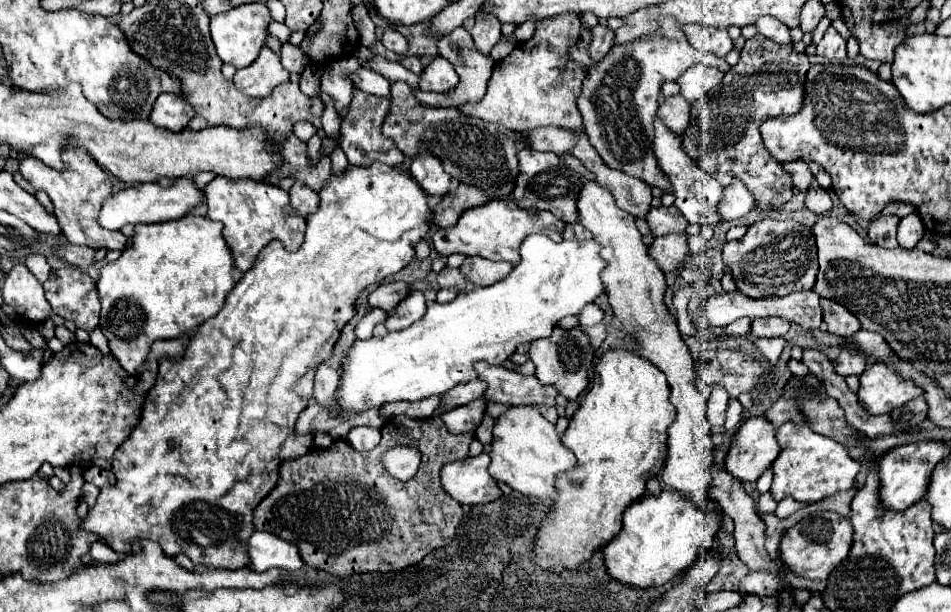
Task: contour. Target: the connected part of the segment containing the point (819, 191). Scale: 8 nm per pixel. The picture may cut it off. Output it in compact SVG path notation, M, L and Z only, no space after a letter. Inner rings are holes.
M816 181L812 183L812 187L806 193L806 207L816 215L826 215L832 209L832 199L830 199L828 191L818 187Z

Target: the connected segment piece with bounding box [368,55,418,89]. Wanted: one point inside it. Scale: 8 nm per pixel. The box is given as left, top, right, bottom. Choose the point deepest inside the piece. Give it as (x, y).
(392, 70)

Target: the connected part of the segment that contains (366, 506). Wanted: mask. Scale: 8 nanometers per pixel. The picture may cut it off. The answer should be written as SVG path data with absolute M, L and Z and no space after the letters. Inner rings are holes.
M398 415L390 419L380 429L380 447L372 451L360 453L344 439L338 439L328 449L312 449L296 461L286 461L282 465L276 487L254 509L254 527L258 531L268 531L290 543L296 543L306 565L322 569L338 579L350 577L352 573L400 571L412 563L418 563L430 551L446 547L454 539L456 527L464 519L464 513L460 503L444 495L444 489L440 487L440 469L446 463L464 459L468 455L468 445L474 439L474 433L452 435L440 417L412 419ZM396 445L418 447L422 453L418 473L410 481L394 479L380 463L380 455Z

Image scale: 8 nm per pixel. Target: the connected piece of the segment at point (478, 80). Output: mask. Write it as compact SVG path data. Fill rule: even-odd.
M456 27L450 35L442 37L438 41L438 55L444 57L444 59L448 59L452 63L460 77L460 83L454 89L444 91L444 93L422 93L422 91L416 91L416 97L424 105L430 105L430 107L460 107L460 105L466 105L466 103L480 101L484 97L486 83L488 83L488 79L492 75L494 59L490 55L484 55L484 53L480 53L476 49L472 35L464 27Z

